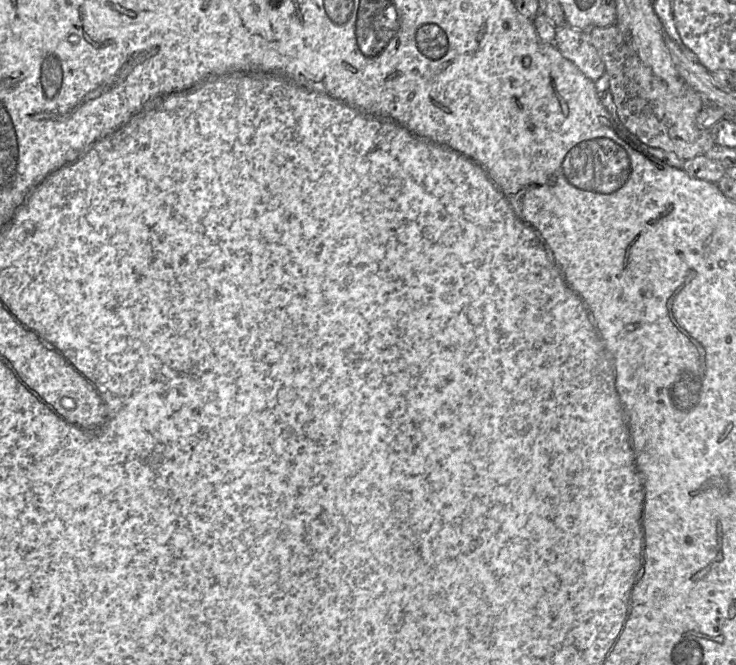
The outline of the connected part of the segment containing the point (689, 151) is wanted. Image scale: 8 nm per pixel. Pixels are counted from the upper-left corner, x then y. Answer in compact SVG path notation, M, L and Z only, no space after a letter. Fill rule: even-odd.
M616 25L594 27L588 33L609 75L619 119L632 135L649 147L673 152L683 161L704 155L716 145L710 130L697 127L697 115L705 105L696 91L688 89L684 94L674 94L629 47Z

